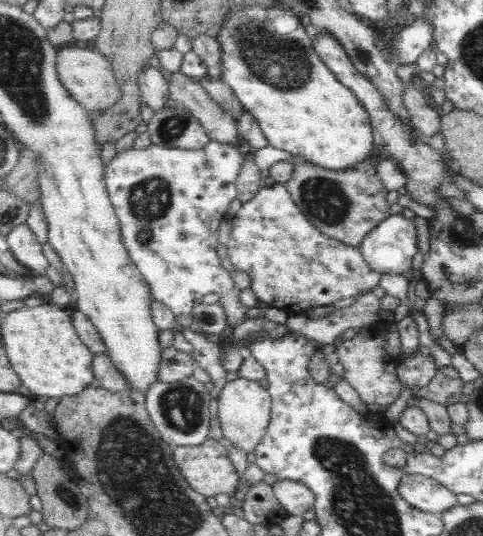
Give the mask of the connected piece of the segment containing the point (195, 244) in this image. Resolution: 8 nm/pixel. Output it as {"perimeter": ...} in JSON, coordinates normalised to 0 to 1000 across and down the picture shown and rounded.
{"perimeter":[[[437,259],[418,278],[381,278],[319,267],[290,278],[273,271],[257,284],[240,285],[222,306],[222,356],[246,403],[257,457],[311,530],[317,556],[346,569],[364,588],[364,606],[375,618],[404,606],[406,567],[431,547],[455,552],[455,565],[472,588],[470,606],[478,614],[487,616],[513,599],[509,580],[518,575],[497,565],[501,539],[487,530],[478,506],[460,498],[460,487],[451,479],[451,427],[464,409],[460,405],[472,405],[468,394],[476,379],[495,368],[495,326],[511,291],[511,282]]]}

